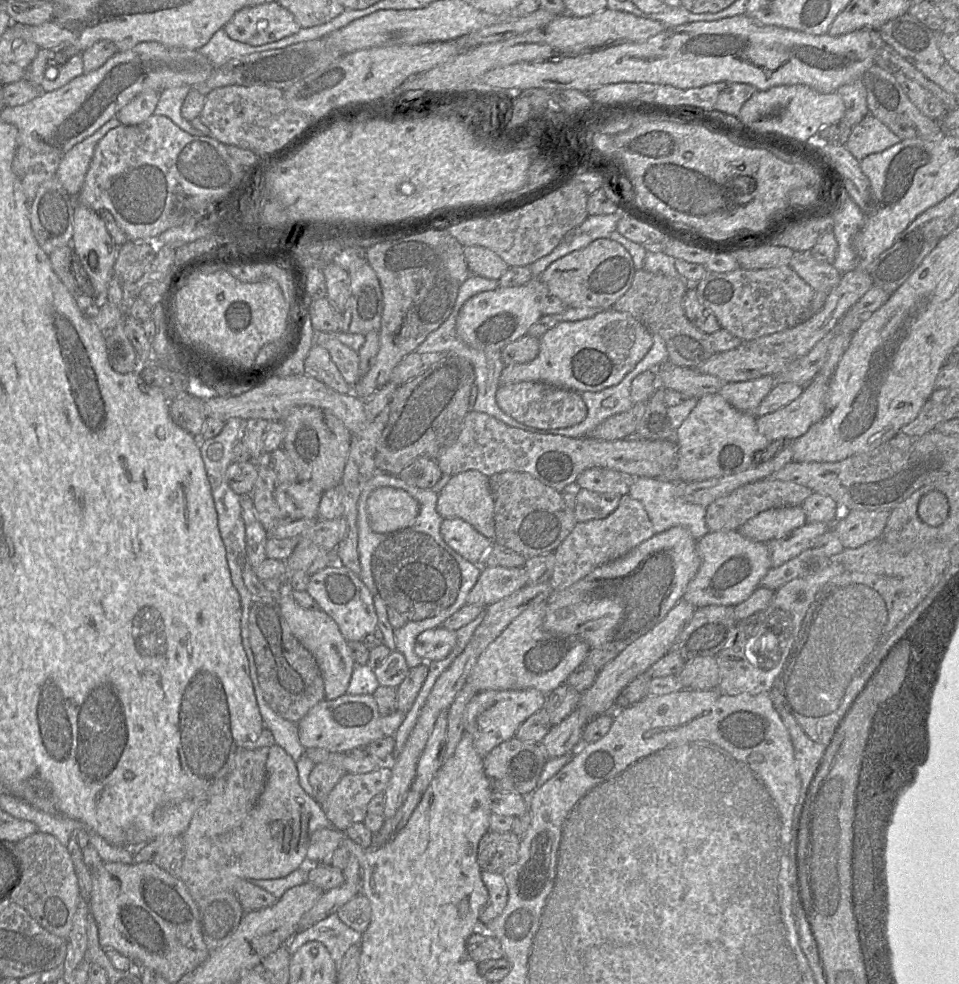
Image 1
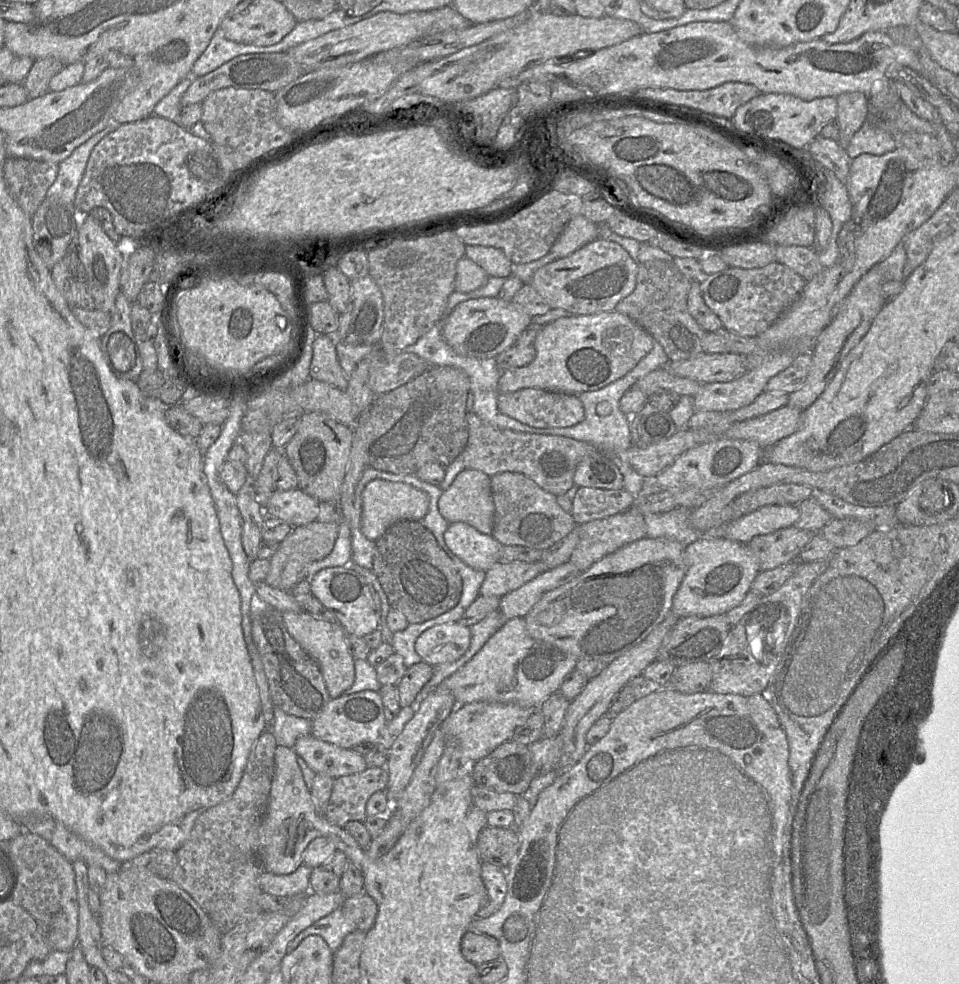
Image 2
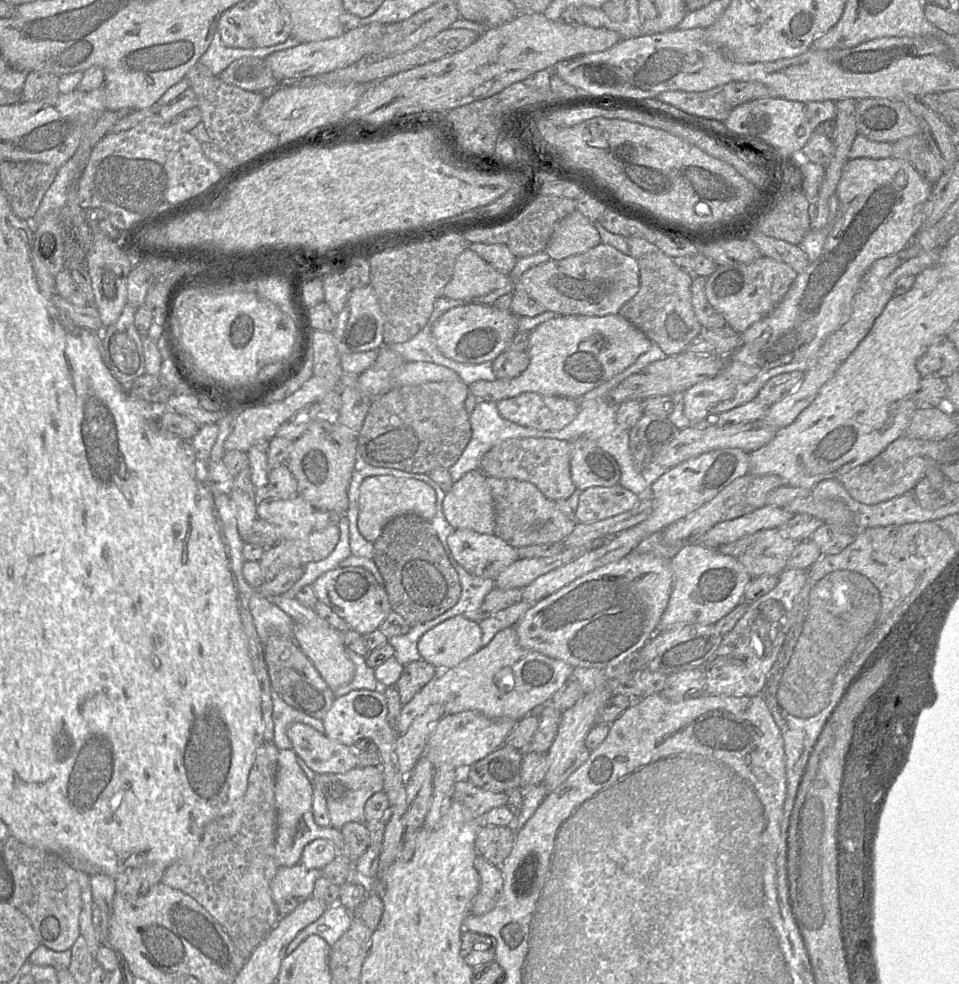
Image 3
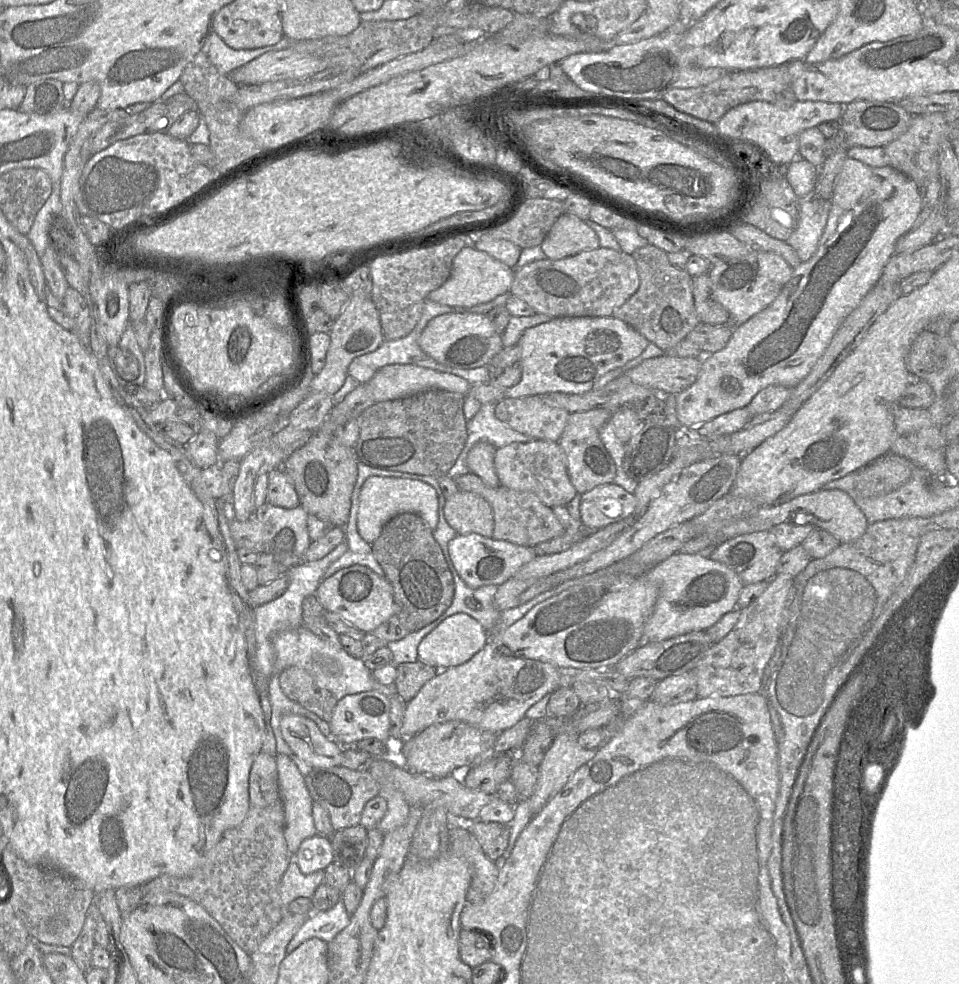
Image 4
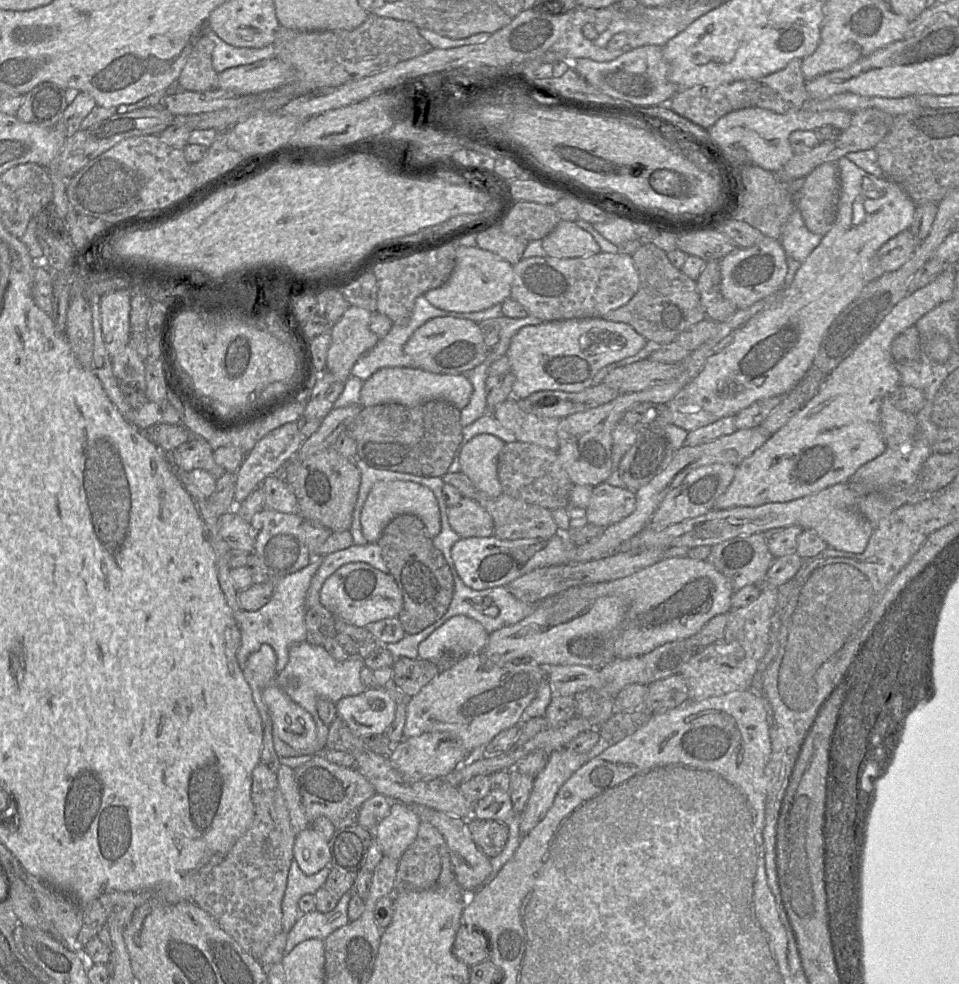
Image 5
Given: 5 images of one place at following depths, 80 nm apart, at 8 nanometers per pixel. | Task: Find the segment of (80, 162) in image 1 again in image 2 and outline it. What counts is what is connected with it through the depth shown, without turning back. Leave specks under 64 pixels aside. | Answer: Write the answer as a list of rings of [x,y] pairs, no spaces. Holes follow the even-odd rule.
[[[112,121],[101,131],[92,135],[78,146],[70,156],[59,163],[57,177],[46,193],[46,198],[60,198],[65,203],[73,203],[80,181],[95,145],[108,133],[116,129],[119,122]]]

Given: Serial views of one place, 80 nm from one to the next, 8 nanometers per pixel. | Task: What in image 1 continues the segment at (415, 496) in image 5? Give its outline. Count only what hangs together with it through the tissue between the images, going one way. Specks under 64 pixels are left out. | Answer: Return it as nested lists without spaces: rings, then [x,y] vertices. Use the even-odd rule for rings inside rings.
[[[380,487],[369,496],[367,510],[371,529],[391,534],[412,526],[420,513],[420,505],[403,489]]]

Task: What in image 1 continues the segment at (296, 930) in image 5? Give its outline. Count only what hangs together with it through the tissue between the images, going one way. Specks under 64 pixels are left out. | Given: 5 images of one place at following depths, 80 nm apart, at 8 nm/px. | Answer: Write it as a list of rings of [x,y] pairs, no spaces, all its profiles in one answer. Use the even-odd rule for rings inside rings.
[[[335,913],[306,930],[296,932],[285,945],[287,945],[290,955],[293,955],[306,942],[321,942],[338,965],[350,946],[360,944],[361,939],[362,933],[345,925]]]

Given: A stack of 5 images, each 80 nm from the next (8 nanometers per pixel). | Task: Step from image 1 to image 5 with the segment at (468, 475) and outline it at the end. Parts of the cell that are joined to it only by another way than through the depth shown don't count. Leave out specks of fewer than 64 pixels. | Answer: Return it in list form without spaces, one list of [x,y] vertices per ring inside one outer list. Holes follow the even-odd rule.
[[[463,497],[453,507],[447,507],[452,529],[461,538],[490,537],[494,534],[492,516],[473,499]]]

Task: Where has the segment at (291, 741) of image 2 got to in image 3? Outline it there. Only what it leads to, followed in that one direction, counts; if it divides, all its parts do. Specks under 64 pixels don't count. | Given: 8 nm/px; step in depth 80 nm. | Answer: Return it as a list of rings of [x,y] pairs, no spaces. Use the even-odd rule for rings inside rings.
[[[272,689],[271,697],[273,704],[274,740],[273,743],[278,750],[291,749],[292,743],[287,736],[287,728],[293,723],[303,723],[311,726],[318,732],[324,734],[323,721],[313,718],[286,704],[281,697]]]

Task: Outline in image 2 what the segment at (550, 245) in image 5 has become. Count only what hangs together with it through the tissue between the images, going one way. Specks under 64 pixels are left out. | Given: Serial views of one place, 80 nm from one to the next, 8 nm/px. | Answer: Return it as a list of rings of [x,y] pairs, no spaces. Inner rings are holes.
[[[580,214],[567,223],[549,253],[555,255],[555,260],[561,259],[597,238],[597,224]]]

